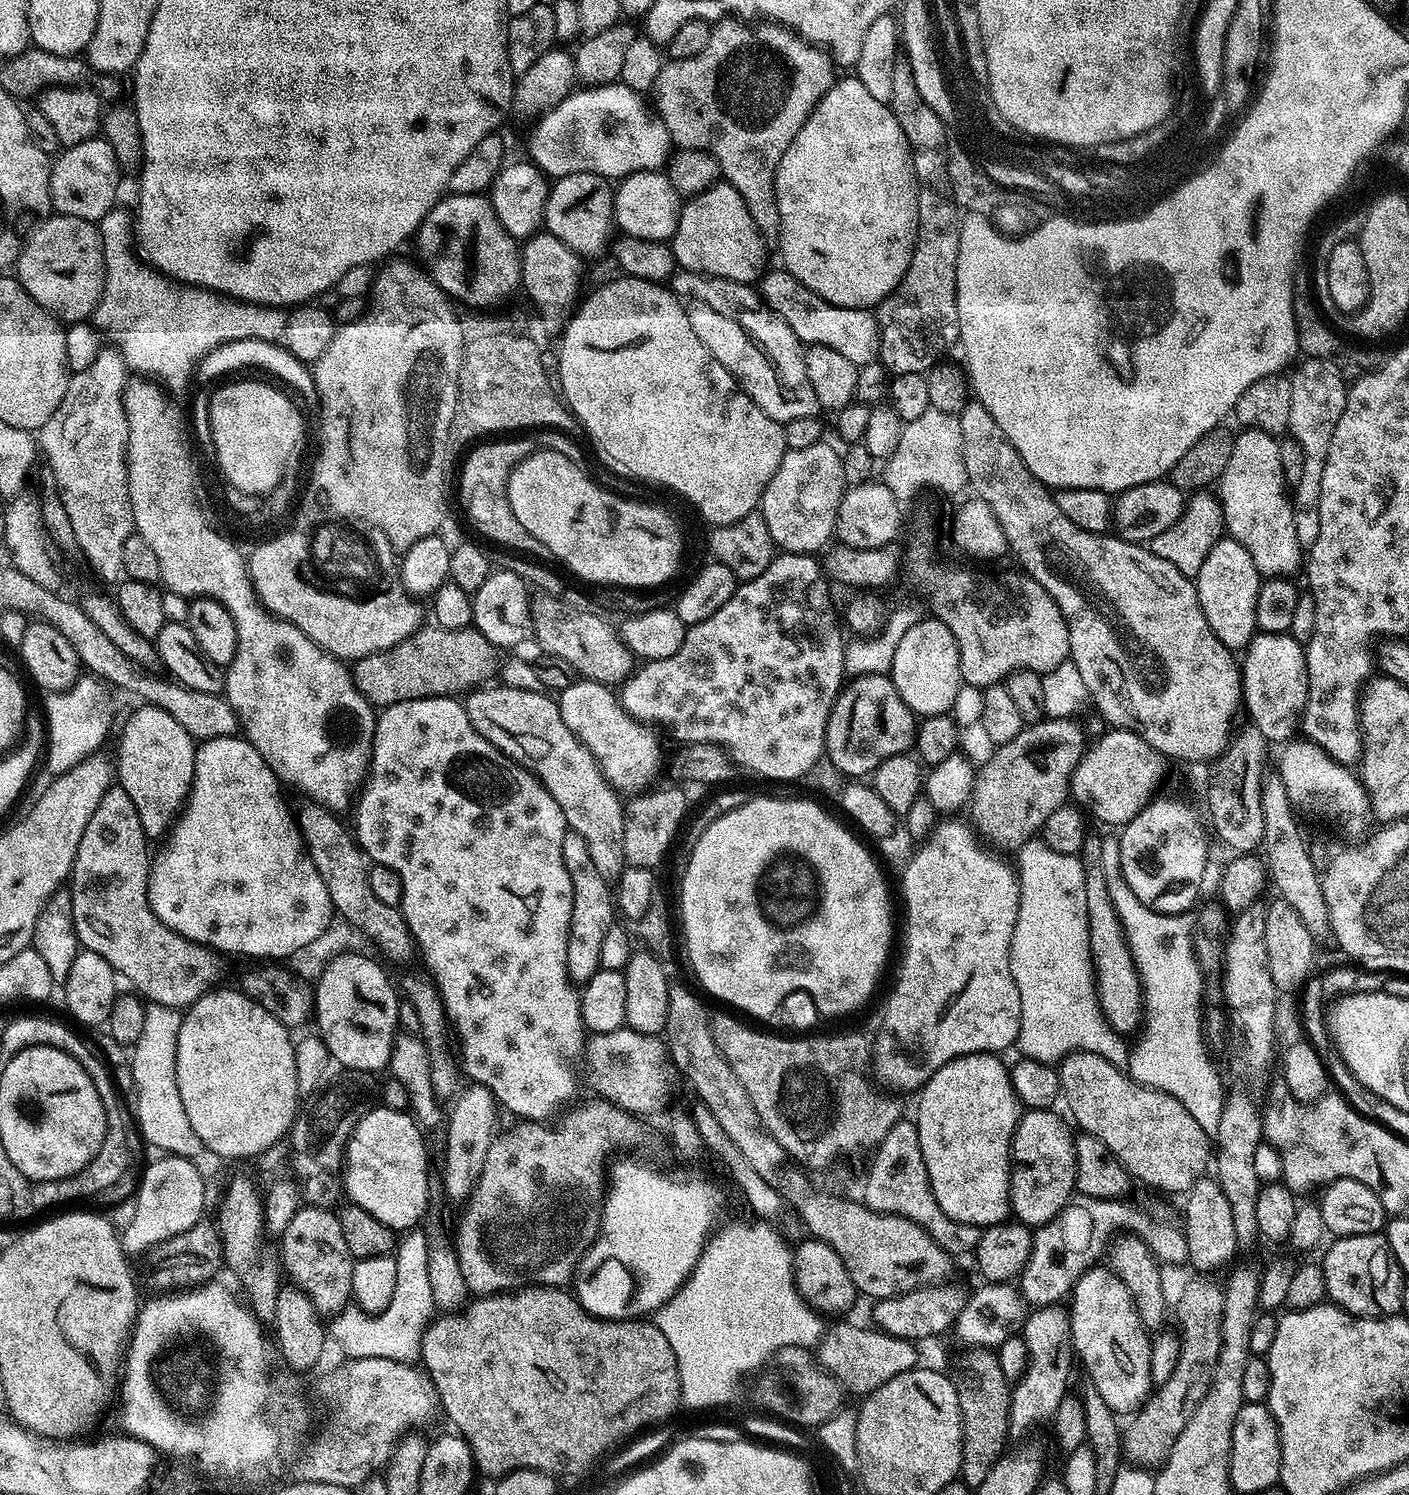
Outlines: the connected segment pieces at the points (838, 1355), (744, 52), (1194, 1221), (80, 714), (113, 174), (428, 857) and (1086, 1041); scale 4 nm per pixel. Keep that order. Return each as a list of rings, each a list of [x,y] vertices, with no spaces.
[[[840,1324],[825,1333],[818,1348],[823,1366],[852,1393],[867,1395],[898,1374],[909,1372],[919,1363],[917,1345],[910,1340],[886,1335],[876,1328],[864,1328],[856,1324]]]
[[[725,18],[719,21],[713,27],[710,34],[710,42],[706,42],[706,50],[702,50],[702,54],[698,54],[689,60],[668,60],[665,63],[664,68],[658,74],[658,82],[652,87],[650,96],[651,99],[656,99],[656,108],[654,104],[655,115],[659,116],[661,122],[666,126],[673,145],[676,148],[693,148],[694,150],[706,150],[710,153],[720,163],[721,177],[727,183],[732,184],[738,190],[738,194],[742,194],[742,198],[750,210],[750,218],[754,218],[761,236],[764,237],[765,241],[776,242],[780,238],[780,214],[778,212],[778,198],[776,197],[778,162],[782,162],[782,154],[786,154],[786,149],[789,148],[790,142],[794,142],[794,137],[798,134],[798,130],[802,130],[802,126],[806,126],[806,118],[810,118],[810,114],[818,106],[818,102],[832,89],[834,83],[832,68],[834,69],[834,64],[825,51],[819,50],[814,46],[804,46],[801,52],[771,52],[770,49],[763,48],[752,37],[752,32],[747,27],[751,28],[747,23],[737,22],[732,18]]]
[[[1215,1178],[1196,1180],[1194,1186],[1188,1189],[1183,1200],[1182,1227],[1188,1250],[1188,1264],[1196,1267],[1197,1273],[1213,1273],[1214,1268],[1220,1267],[1235,1254],[1236,1244],[1238,1245],[1238,1237],[1234,1230],[1234,1213],[1230,1211],[1230,1202],[1226,1200],[1222,1186]]]
[[[92,674],[81,675],[79,680],[69,686],[64,692],[54,692],[42,704],[42,712],[46,717],[46,760],[48,758],[49,773],[59,774],[78,766],[87,756],[97,755],[100,746],[112,728],[112,696],[108,693],[109,685],[103,679]]]
[[[93,138],[86,142],[78,142],[69,148],[64,148],[51,161],[51,166],[50,198],[52,199],[53,209],[59,215],[99,222],[105,214],[112,211],[114,205],[117,203],[116,191],[120,188],[122,171],[119,163],[115,160],[114,150],[111,149],[111,146],[103,138]]]
[[[423,696],[421,700],[411,700],[410,702],[398,702],[394,706],[383,709],[377,715],[376,729],[374,730],[374,738],[372,739],[372,757],[368,762],[368,773],[362,787],[358,792],[358,799],[355,801],[354,809],[356,808],[356,828],[354,824],[354,835],[357,844],[364,851],[365,857],[372,864],[381,864],[382,866],[390,866],[390,870],[394,870],[394,874],[398,874],[398,878],[402,882],[402,898],[400,899],[399,910],[404,916],[404,922],[408,927],[408,932],[412,935],[415,951],[420,952],[420,956],[424,959],[423,967],[426,969],[427,975],[435,984],[437,991],[440,992],[440,998],[444,1003],[444,1013],[448,1016],[448,1023],[451,1031],[460,1035],[460,1052],[458,1051],[458,1064],[462,1069],[465,1077],[469,1076],[469,1081],[472,1084],[481,1084],[486,1086],[486,1090],[492,1092],[493,1098],[496,1099],[497,1105],[501,1109],[504,1108],[508,1112],[513,1112],[514,1115],[520,1116],[524,1122],[552,1122],[556,1115],[559,1117],[561,1113],[569,1107],[568,1103],[576,1096],[576,1068],[572,1065],[572,1060],[581,1059],[582,1053],[586,1048],[586,1029],[582,1022],[582,1014],[580,1013],[580,993],[574,987],[574,981],[568,974],[568,963],[566,962],[566,954],[568,953],[568,938],[570,935],[570,918],[572,917],[572,887],[570,886],[570,874],[566,874],[566,862],[562,862],[562,842],[564,835],[570,830],[566,818],[562,814],[562,806],[558,806],[558,802],[554,802],[554,798],[550,798],[550,794],[544,787],[540,785],[540,781],[532,775],[528,769],[521,764],[515,764],[505,752],[500,752],[486,738],[482,738],[478,734],[478,730],[474,730],[474,726],[468,717],[467,707],[459,699],[450,696]]]
[[[1033,838],[1025,841],[1024,844],[1019,845],[1017,852],[1020,853],[1017,854],[1016,860],[1014,859],[1014,866],[1020,877],[1020,905],[1018,906],[1018,922],[1014,926],[1014,938],[1010,942],[1010,974],[1018,986],[1018,994],[1022,998],[1022,1018],[1020,1019],[1020,1029],[1018,1030],[1015,1047],[1017,1049],[1020,1048],[1019,1055],[1021,1057],[1053,1066],[1059,1065],[1060,1061],[1065,1056],[1069,1056],[1071,1052],[1098,1054],[1102,1058],[1106,1058],[1110,1062],[1110,1066],[1114,1066],[1114,1070],[1127,1073],[1130,1046],[1124,1042],[1125,1037],[1121,1033],[1115,1032],[1108,1025],[1096,998],[1096,975],[1092,970],[1090,930],[1088,929],[1088,919],[1086,918],[1086,874],[1084,873],[1084,861],[1079,855],[1071,856],[1070,854],[1062,854],[1058,850],[1054,850],[1043,838]]]

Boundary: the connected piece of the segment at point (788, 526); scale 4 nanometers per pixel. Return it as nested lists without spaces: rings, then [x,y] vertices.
[[[828,442],[785,451],[782,462],[778,462],[778,470],[774,470],[774,478],[766,482],[766,490],[760,495],[758,505],[773,545],[781,553],[816,554],[819,548],[827,546],[828,539],[833,539],[846,491],[843,466],[841,453],[836,453]]]

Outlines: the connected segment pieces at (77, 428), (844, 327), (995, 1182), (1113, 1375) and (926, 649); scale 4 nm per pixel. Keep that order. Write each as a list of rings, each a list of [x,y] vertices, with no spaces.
[[[105,346],[98,354],[98,358],[94,358],[91,366],[86,366],[86,370],[75,373],[69,379],[66,386],[66,398],[62,398],[62,402],[58,406],[58,410],[54,410],[54,414],[50,414],[50,418],[44,425],[38,429],[38,448],[46,459],[46,467],[54,470],[54,478],[58,482],[58,490],[62,498],[62,506],[66,506],[66,515],[70,517],[70,526],[74,526],[74,538],[76,539],[75,547],[80,548],[82,555],[88,559],[88,564],[105,580],[106,583],[115,585],[117,581],[124,576],[124,567],[122,566],[122,546],[126,546],[126,538],[130,538],[134,534],[134,514],[132,513],[132,503],[130,502],[130,486],[128,485],[128,419],[126,418],[126,410],[124,409],[124,390],[130,379],[130,369],[128,363],[124,360],[124,353],[116,346]]]
[[[786,270],[779,271],[765,271],[758,281],[758,291],[769,310],[792,327],[801,344],[826,346],[857,366],[868,364],[879,357],[880,323],[876,321],[875,311],[826,302],[826,298],[814,294],[814,290],[802,286],[794,274]]]
[[[975,1052],[969,1056],[954,1058],[950,1062],[946,1062],[946,1066],[942,1066],[942,1070],[934,1073],[918,1092],[920,1101],[916,1104],[914,1123],[918,1130],[918,1142],[922,1142],[922,1159],[926,1161],[926,1174],[930,1174],[930,1186],[934,1190],[934,1198],[938,1202],[938,1206],[942,1206],[942,1210],[951,1220],[957,1220],[960,1224],[975,1224],[977,1226],[1002,1224],[1010,1216],[1008,1187],[1010,1186],[1010,1174],[1012,1173],[1012,1135],[1017,1122],[1021,1118],[1022,1105],[1016,1099],[1016,1091],[1012,1085],[1009,1065],[1007,1063],[1004,1065],[1000,1059],[999,1055],[991,1052]]]
[[[1100,1267],[1083,1272],[1072,1287],[1072,1347],[1106,1406],[1117,1417],[1128,1418],[1139,1412],[1154,1388],[1150,1378],[1152,1340],[1149,1329],[1138,1318],[1138,1310],[1134,1310],[1132,1295],[1122,1278],[1114,1275],[1111,1267]]]
[[[935,618],[917,619],[915,624],[902,634],[898,650],[894,650],[894,662],[890,673],[894,686],[906,702],[908,709],[917,717],[942,716],[951,713],[960,696],[960,659],[958,642],[950,634],[950,626]]]

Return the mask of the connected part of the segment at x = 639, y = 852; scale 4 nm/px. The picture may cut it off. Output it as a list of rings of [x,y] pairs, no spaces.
[[[668,786],[661,792],[645,791],[636,794],[627,801],[624,810],[624,829],[622,830],[622,850],[625,861],[633,868],[659,869],[664,860],[680,823],[684,820],[684,811],[688,808],[688,800],[684,797],[685,789],[680,786]]]

